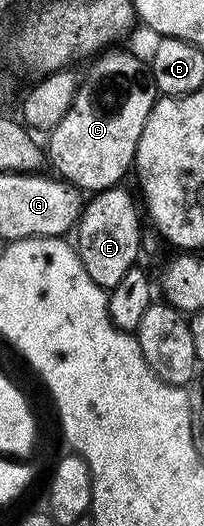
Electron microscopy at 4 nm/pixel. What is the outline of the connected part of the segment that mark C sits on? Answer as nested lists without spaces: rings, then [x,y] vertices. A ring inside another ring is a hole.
[[[111,48],[106,51],[108,53],[104,56],[104,58],[99,58],[95,63],[92,64],[91,67],[87,70],[87,75],[82,75],[81,81],[78,83],[75,99],[71,102],[71,107],[69,108],[69,112],[65,112],[65,116],[61,120],[61,124],[57,124],[55,129],[50,131],[49,138],[51,138],[51,144],[48,148],[47,146],[47,156],[49,162],[55,166],[55,171],[60,177],[72,184],[72,186],[76,186],[76,188],[85,191],[85,192],[94,192],[97,190],[105,190],[111,186],[118,185],[122,180],[123,176],[128,174],[128,172],[132,169],[135,160],[135,152],[137,148],[137,140],[141,140],[141,132],[145,128],[145,120],[149,120],[149,112],[153,108],[153,104],[155,103],[157,97],[157,91],[155,88],[155,82],[151,78],[151,71],[149,69],[148,63],[146,61],[143,62],[138,58],[135,54],[130,54],[127,50],[113,50],[117,48]]]

